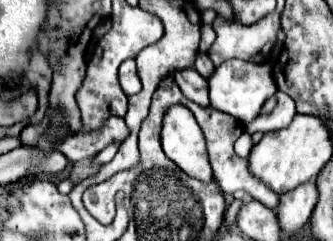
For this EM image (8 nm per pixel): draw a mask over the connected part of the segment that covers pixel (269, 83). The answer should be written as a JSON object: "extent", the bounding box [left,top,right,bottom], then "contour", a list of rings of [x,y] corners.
{"extent":[210,60,276,124],"contour":[[[228,60],[214,70],[210,76],[210,106],[222,110],[244,124],[250,124],[258,114],[264,102],[276,92],[276,82],[272,76],[270,64],[252,64],[246,60]]]}

